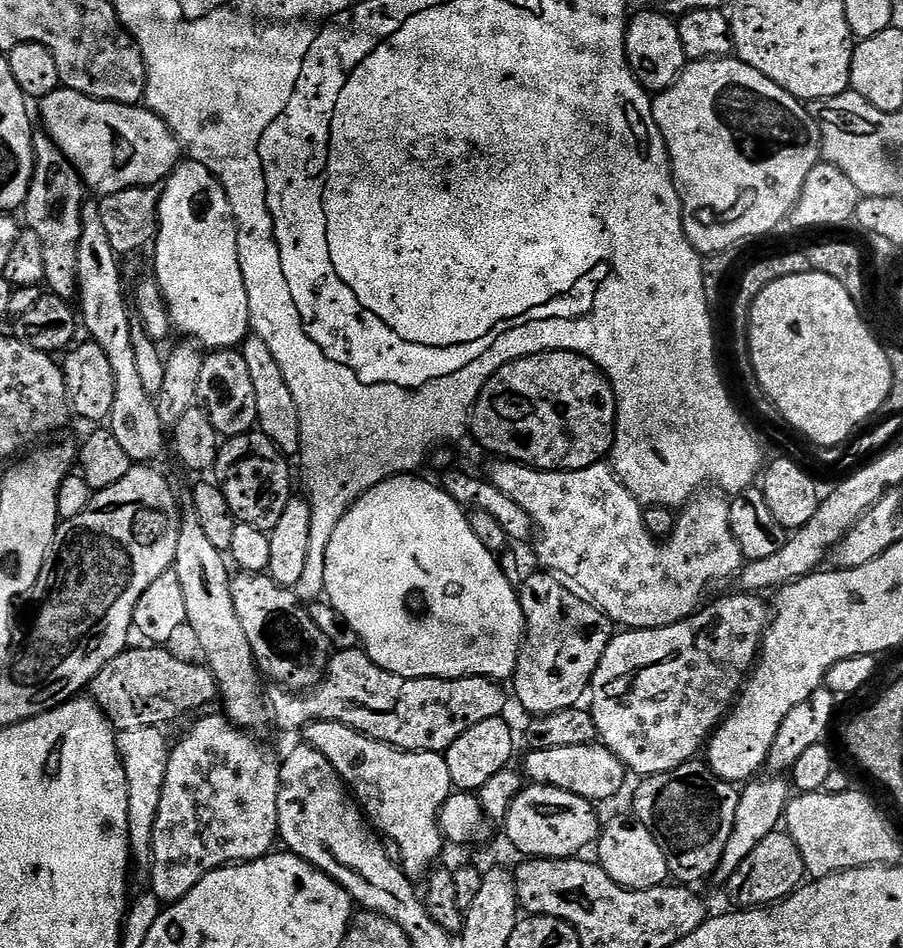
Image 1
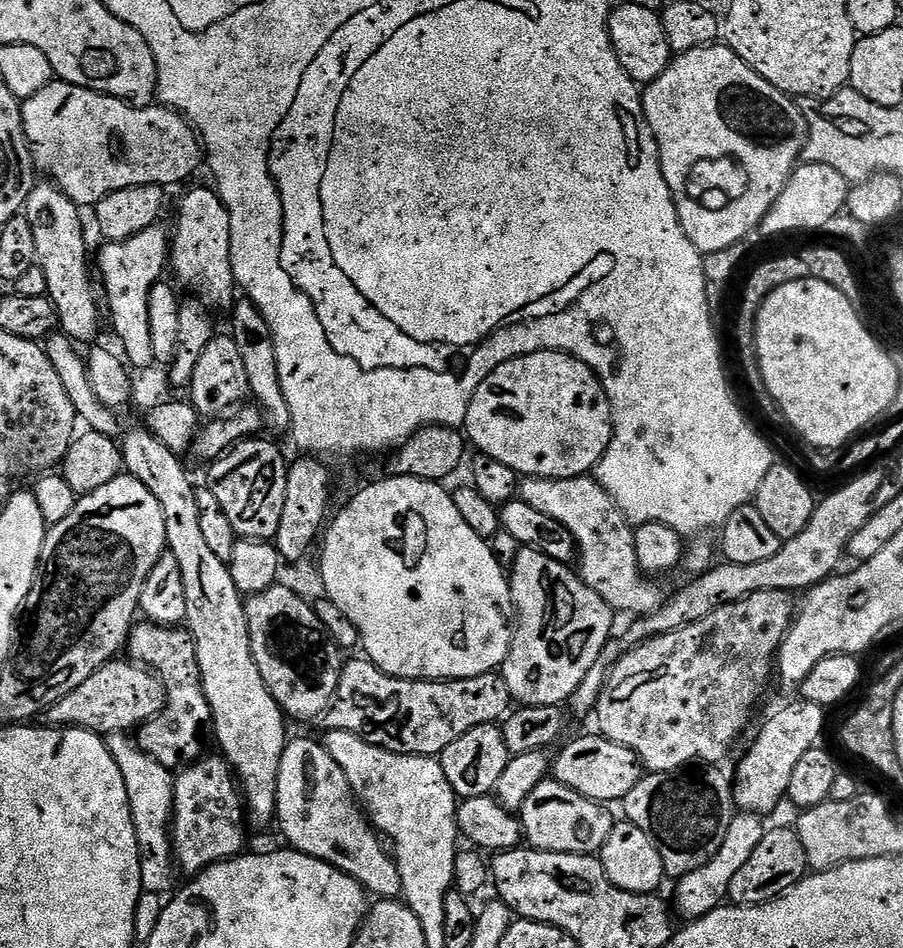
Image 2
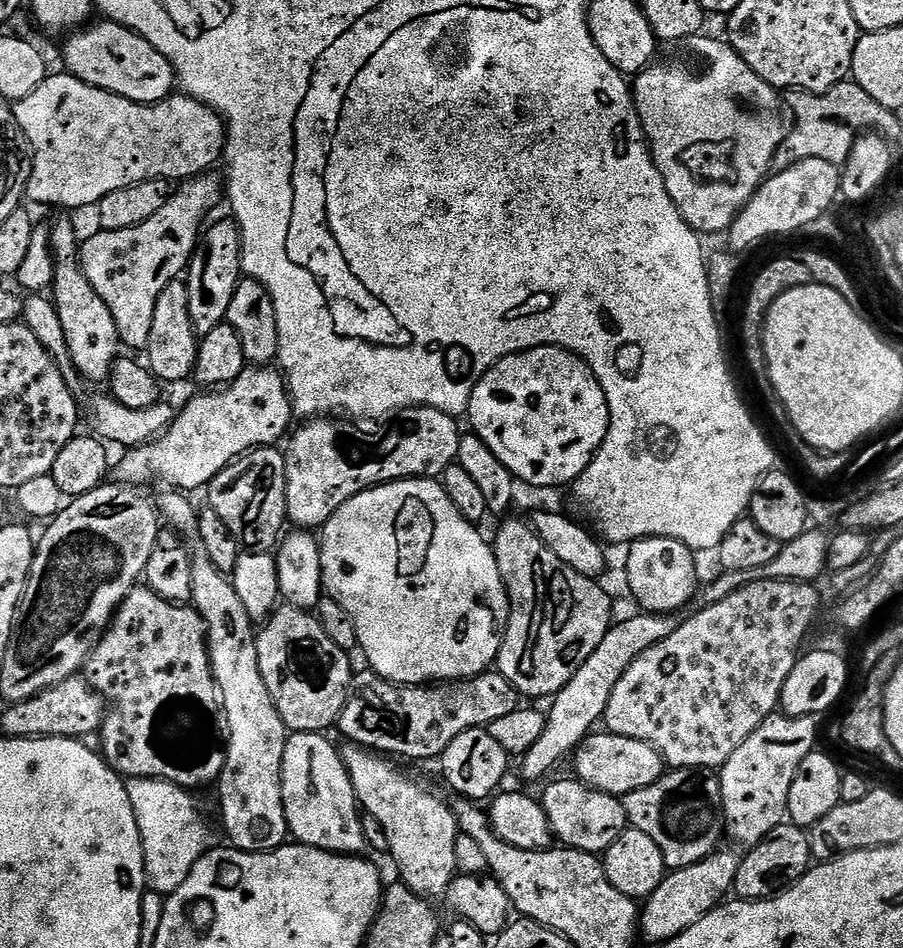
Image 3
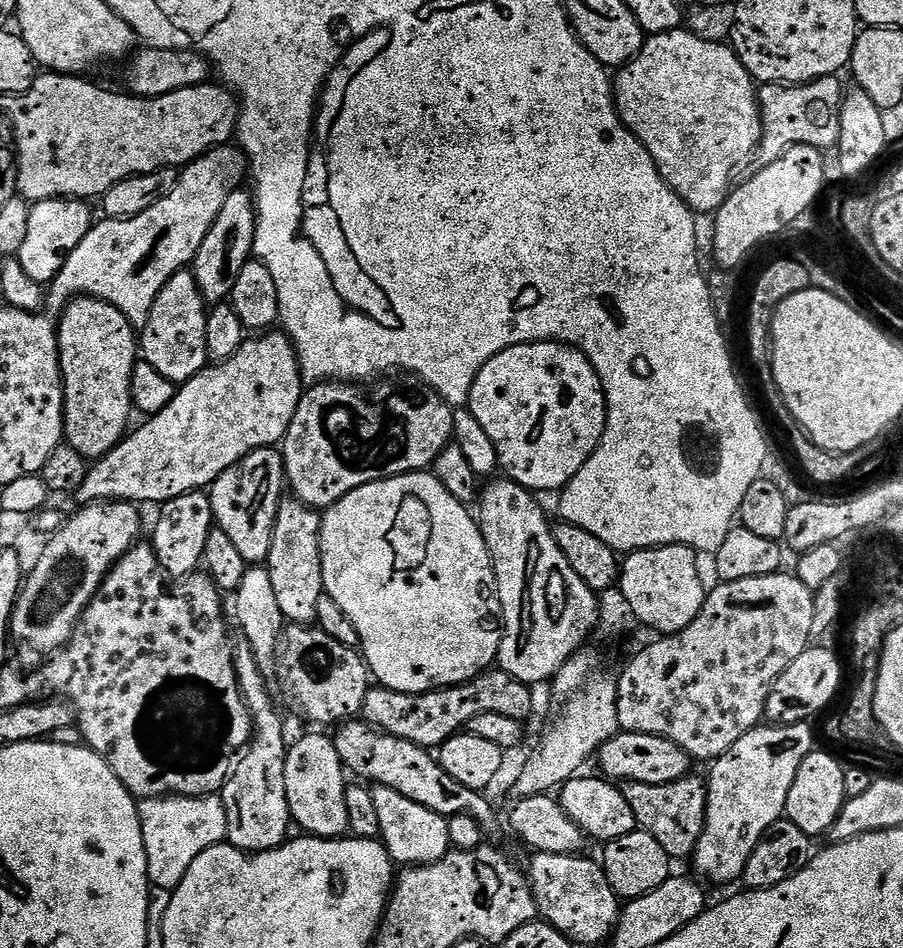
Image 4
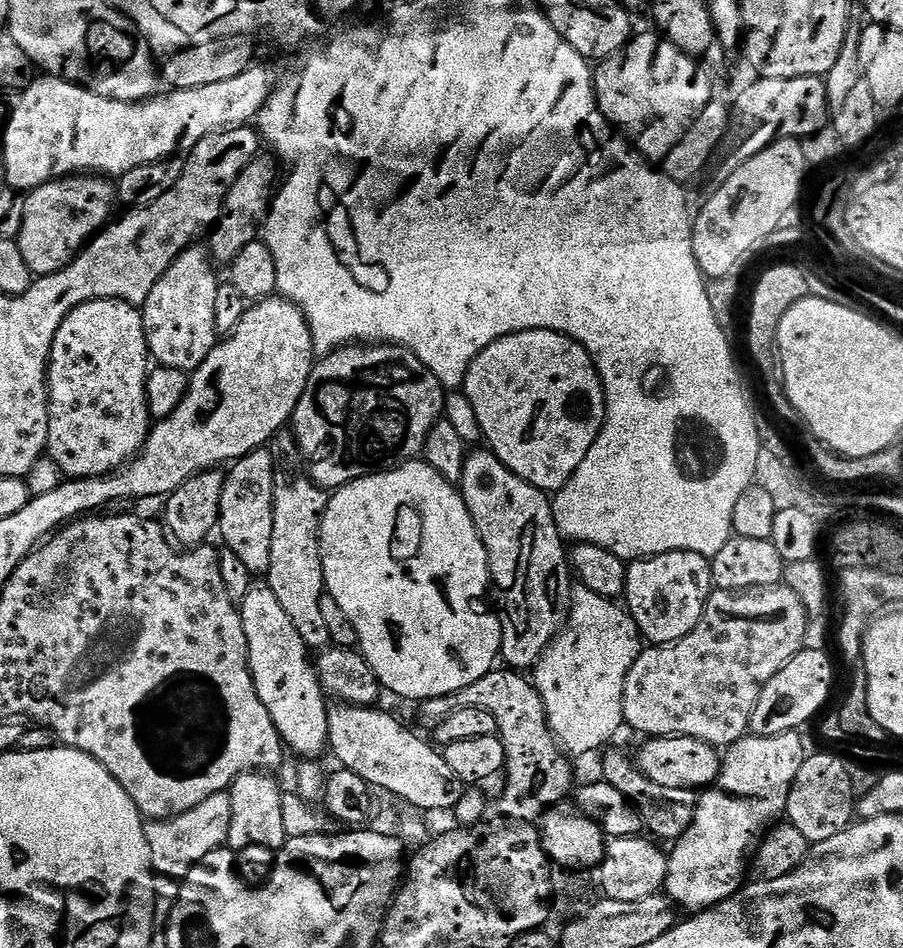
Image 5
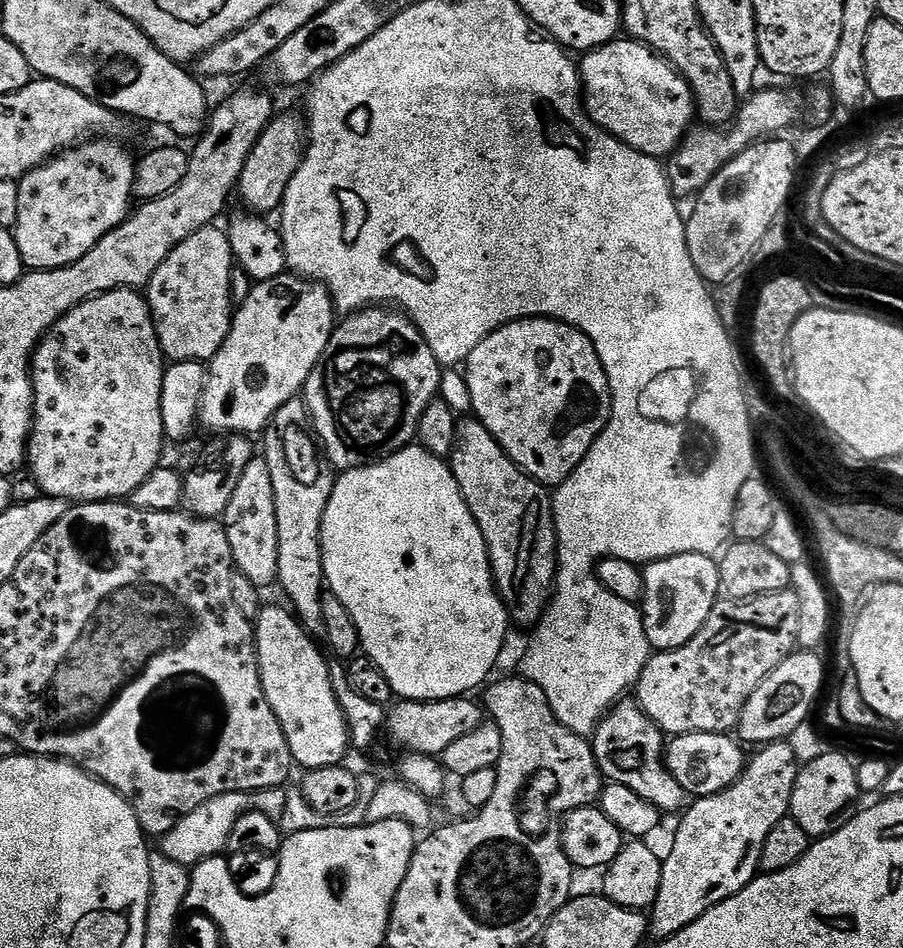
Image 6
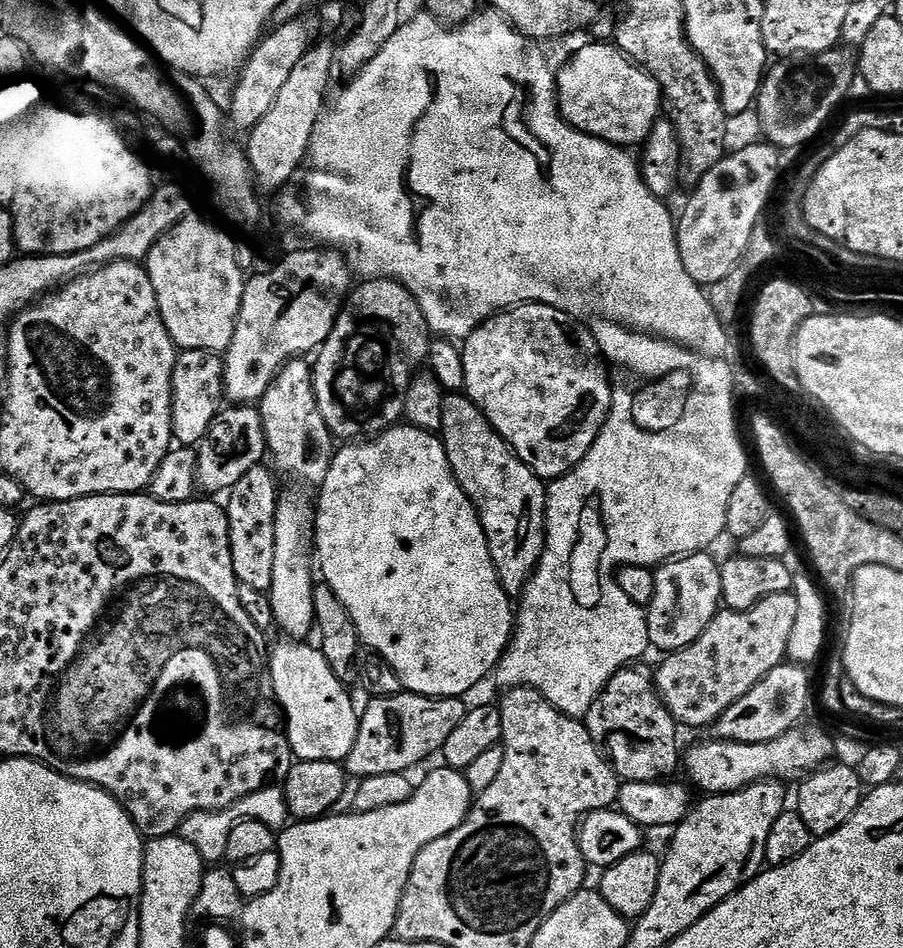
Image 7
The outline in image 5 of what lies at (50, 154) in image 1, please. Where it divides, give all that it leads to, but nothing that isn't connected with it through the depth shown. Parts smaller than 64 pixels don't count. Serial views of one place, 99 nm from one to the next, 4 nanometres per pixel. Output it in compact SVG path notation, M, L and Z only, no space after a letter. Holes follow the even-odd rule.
M91 300L78 306L58 326L48 359L48 413L50 430L46 455L58 462L58 470L73 480L91 476L110 476L139 456L154 421L148 413L146 382L150 357L144 313L125 300Z

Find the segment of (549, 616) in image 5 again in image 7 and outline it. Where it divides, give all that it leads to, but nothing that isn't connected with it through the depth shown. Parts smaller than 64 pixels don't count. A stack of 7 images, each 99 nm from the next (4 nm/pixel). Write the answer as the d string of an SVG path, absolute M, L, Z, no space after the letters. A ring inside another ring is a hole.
M448 394L442 406L442 426L439 437L444 442L446 458L452 467L454 478L462 490L472 499L480 516L490 546L490 558L496 567L500 585L508 591L509 597L516 598L523 593L528 581L536 573L544 553L544 515L546 514L545 481L536 476L516 456L516 452L494 430L494 426L482 414L480 407L467 394Z

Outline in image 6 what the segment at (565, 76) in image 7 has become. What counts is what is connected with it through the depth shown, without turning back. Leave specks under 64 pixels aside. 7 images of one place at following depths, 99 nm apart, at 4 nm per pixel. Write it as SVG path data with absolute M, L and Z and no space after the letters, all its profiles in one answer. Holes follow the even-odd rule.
M617 38L579 61L584 110L602 130L647 156L667 158L697 119L692 88L674 65L652 48L631 38Z

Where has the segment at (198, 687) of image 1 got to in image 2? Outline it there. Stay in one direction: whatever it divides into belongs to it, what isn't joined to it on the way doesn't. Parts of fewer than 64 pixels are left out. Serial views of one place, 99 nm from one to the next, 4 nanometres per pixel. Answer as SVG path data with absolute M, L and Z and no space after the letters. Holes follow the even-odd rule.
M128 658L120 659L109 660L94 670L94 674L90 674L82 686L74 686L70 694L50 705L46 713L47 723L62 728L85 728L106 738L112 732L135 729L164 711L164 705L168 703L168 691L164 689L160 677L151 668Z

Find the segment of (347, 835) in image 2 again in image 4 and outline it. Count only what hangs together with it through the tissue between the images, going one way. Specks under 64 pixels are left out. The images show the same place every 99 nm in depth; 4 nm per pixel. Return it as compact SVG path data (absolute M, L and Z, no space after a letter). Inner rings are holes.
M304 736L288 748L286 758L286 798L288 814L300 826L300 832L310 836L340 838L349 831L346 812L346 769L338 758L333 737Z

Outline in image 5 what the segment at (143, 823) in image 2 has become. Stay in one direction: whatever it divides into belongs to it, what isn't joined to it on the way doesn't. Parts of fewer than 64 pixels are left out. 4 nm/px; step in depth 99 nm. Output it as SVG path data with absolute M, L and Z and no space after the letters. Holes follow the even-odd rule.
M228 792L210 794L206 802L186 810L186 814L171 816L168 820L148 820L144 825L146 846L150 846L150 862L156 876L169 876L171 880L183 881L190 870L206 854L225 847L230 834L230 798Z

